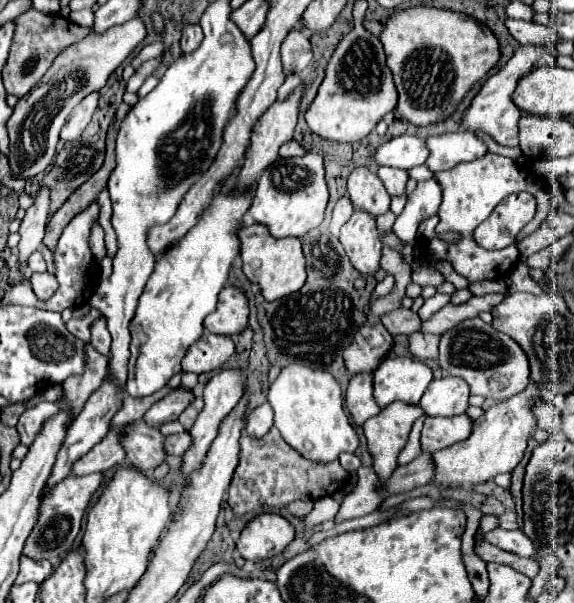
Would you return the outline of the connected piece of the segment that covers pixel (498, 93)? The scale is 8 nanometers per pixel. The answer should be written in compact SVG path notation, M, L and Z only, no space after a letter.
M522 45L514 53L514 57L498 73L494 73L492 77L488 77L488 81L482 85L482 89L474 97L468 113L465 113L462 118L462 127L464 130L472 132L481 130L490 133L500 145L516 147L518 145L518 119L520 119L520 113L518 113L518 107L512 101L512 93L516 89L518 79L522 79L524 75L528 75L534 69L534 61L538 61L548 51L554 51L554 47L546 49L546 47L532 47L532 45L524 47Z

